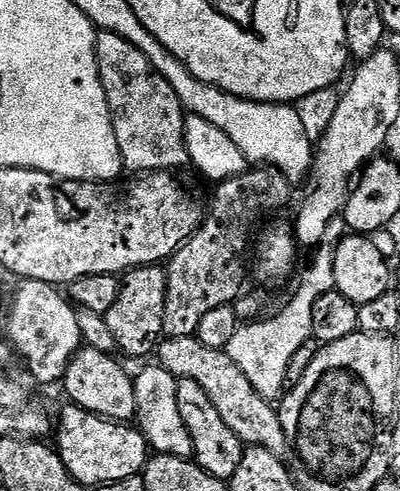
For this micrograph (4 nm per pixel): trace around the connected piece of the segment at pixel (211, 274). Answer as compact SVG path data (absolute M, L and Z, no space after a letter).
M250 168L246 170L244 174L240 174L231 180L222 182L216 187L216 189L214 189L217 191L213 194L213 203L208 203L205 220L202 222L201 227L198 228L196 232L177 249L177 253L174 254L172 258L168 259L167 262L167 273L165 275L165 279L167 280L167 296L165 297L165 307L163 308L163 328L161 329L161 333L165 338L194 337L197 329L199 328L200 320L207 314L207 312L212 312L215 308L219 308L220 306L228 306L236 303L238 299L242 297L243 291L241 291L241 289L245 286L245 257L247 257L248 254L250 257L251 254L251 243L254 241L255 231L258 229L257 218L266 217L265 219L268 219L270 216L273 216L268 216L268 214L273 214L276 210L283 209L284 206L288 204L289 197L293 194L292 189L294 190L294 187L291 185L289 177L283 172L279 172L272 168Z

